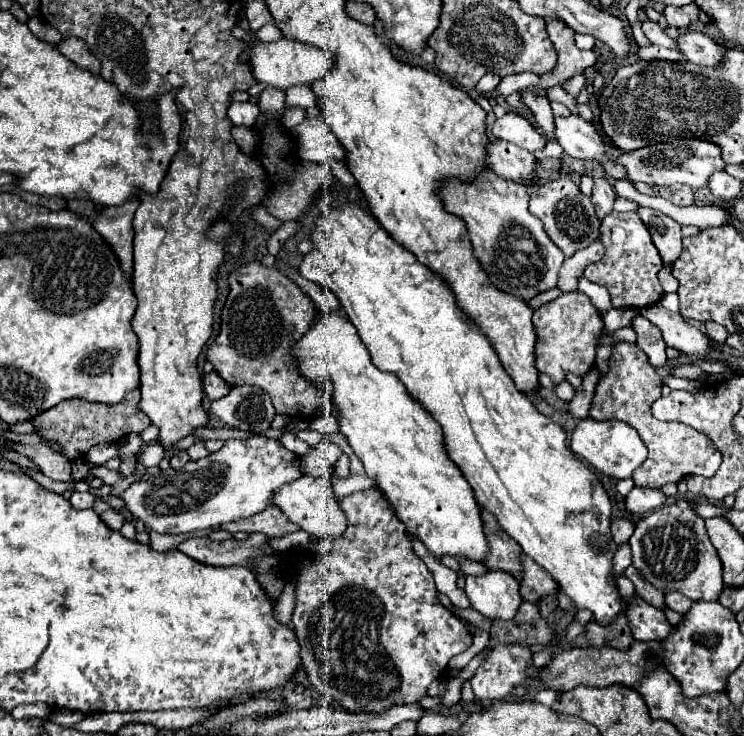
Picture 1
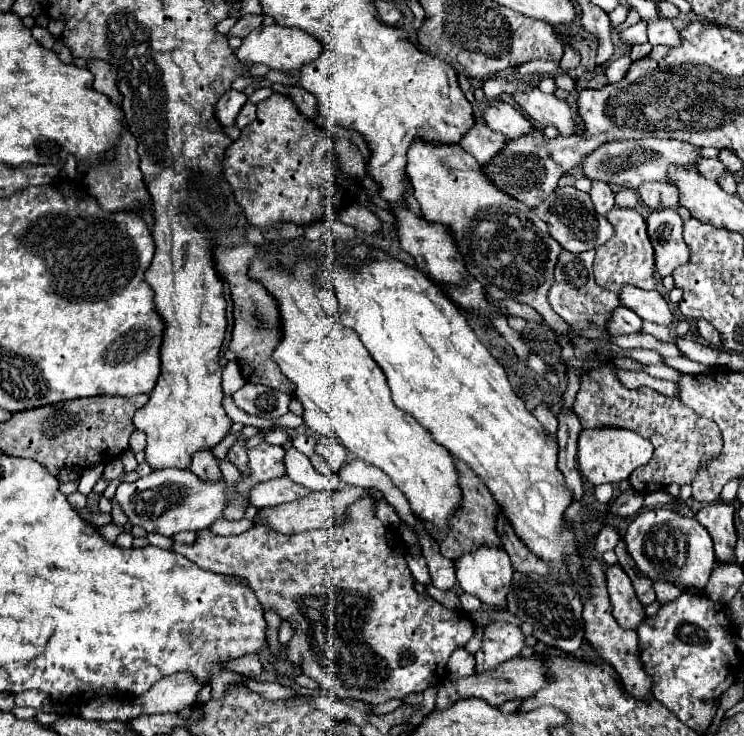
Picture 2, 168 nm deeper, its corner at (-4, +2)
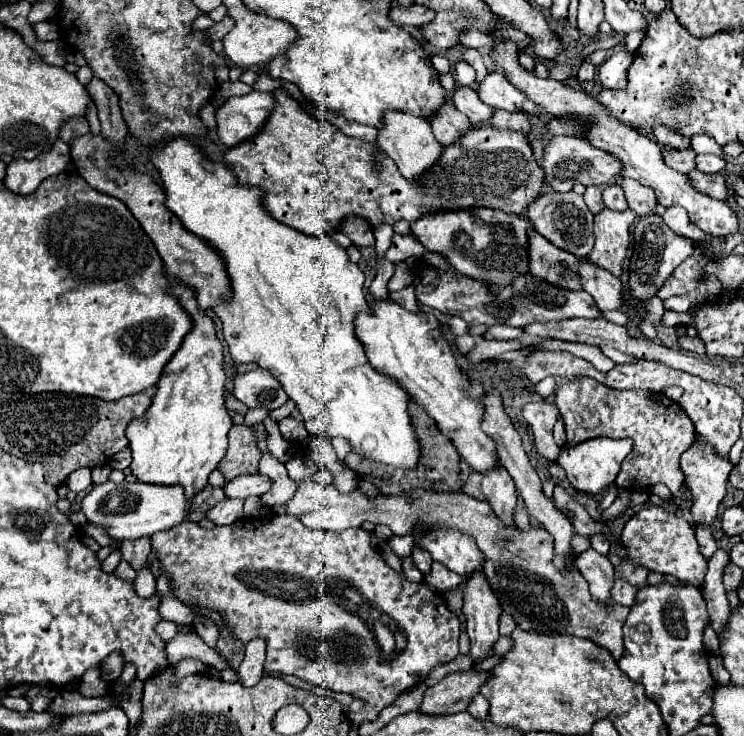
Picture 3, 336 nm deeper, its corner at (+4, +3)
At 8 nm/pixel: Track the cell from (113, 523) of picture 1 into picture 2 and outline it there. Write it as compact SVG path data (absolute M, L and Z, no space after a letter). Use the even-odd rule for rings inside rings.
M109 522L109 524L105 524L105 526L99 528L99 534L101 534L101 538L107 540L109 544L115 544L115 538L121 534L121 530L123 530L123 528L119 528L119 526L115 526L113 522Z

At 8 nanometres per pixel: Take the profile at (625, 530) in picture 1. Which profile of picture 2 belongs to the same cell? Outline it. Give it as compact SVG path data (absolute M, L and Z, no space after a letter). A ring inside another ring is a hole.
M605 526L595 538L595 550L599 554L603 554L607 550L613 550L617 542L619 542L619 530L613 528L613 526Z

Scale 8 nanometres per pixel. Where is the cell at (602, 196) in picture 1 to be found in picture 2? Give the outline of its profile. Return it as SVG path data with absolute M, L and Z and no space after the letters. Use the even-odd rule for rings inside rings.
M593 182L593 188L591 188L591 200L593 200L593 206L595 210L605 216L613 206L615 206L615 196L613 196L613 190L609 184L605 182Z

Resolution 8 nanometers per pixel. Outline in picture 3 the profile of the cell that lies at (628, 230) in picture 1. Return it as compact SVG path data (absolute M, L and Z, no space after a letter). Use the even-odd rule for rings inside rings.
M603 209L595 215L595 247L587 255L589 263L621 277L623 261L627 257L627 249L631 243L629 227L635 219L631 209L627 211L613 211Z

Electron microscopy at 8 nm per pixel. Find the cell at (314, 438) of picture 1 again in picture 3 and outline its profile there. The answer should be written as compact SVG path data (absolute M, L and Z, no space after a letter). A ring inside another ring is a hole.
M287 467L289 469L289 477L295 479L299 483L293 499L289 499L285 503L285 513L297 517L305 527L309 529L327 529L327 531L343 531L349 527L359 527L363 521L371 521L371 523L383 523L387 525L395 535L413 535L417 525L439 525L445 529L455 529L459 533L465 533L469 537L473 537L479 545L479 549L485 555L485 565L483 565L483 573L495 593L495 597L501 603L501 609L505 613L509 613L517 627L523 631L535 631L535 633L543 633L543 635L575 635L575 637L583 637L587 635L589 639L597 639L597 645L605 647L607 651L611 651L613 659L619 661L619 657L623 655L623 623L629 615L629 607L621 607L621 605L613 605L613 607L603 607L601 603L593 601L589 595L589 587L585 583L585 579L579 573L569 573L569 575L561 575L555 565L553 565L553 535L549 535L549 531L533 527L529 531L521 531L517 525L515 527L507 527L503 525L503 521L495 515L495 511L489 507L489 503L485 501L477 501L465 493L431 493L431 491L423 491L417 489L413 491L413 497L407 499L405 495L381 495L377 499L369 499L365 497L359 489L353 491L351 495L341 495L333 485L321 485L317 481L313 481L313 475L317 471L321 471L321 467Z

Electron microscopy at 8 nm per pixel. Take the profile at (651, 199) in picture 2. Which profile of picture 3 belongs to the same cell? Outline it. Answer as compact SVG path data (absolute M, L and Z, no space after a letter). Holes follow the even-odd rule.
M623 179L621 181L621 187L625 191L625 197L627 197L627 203L629 207L637 213L637 215L651 215L655 211L655 205L657 205L657 195L651 187L645 187L633 179Z

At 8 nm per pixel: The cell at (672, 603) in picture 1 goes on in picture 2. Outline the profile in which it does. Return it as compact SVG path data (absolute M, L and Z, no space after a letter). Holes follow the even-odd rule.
M655 580L653 588L655 588L655 594L657 594L657 602L661 602L661 604L665 604L665 602L669 602L669 600L673 600L681 594L681 590L675 584L669 584L665 580Z

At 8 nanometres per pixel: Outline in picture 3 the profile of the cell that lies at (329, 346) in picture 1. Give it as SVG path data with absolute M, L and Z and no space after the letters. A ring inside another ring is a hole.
M175 139L171 141L165 149L159 149L157 153L151 155L155 167L159 169L161 177L163 177L163 185L165 185L165 193L167 193L167 207L181 219L181 223L191 231L195 233L197 237L203 237L207 239L209 245L217 247L217 251L223 255L225 259L225 265L227 265L227 273L231 277L231 287L233 287L233 295L229 299L229 303L221 305L221 307L213 307L215 313L221 317L223 321L223 335L225 335L225 341L229 345L229 351L231 351L231 357L235 359L235 363L251 363L255 361L259 367L267 369L281 385L283 389L287 391L289 399L295 401L297 409L301 411L303 415L303 423L305 423L305 429L307 429L309 435L329 435L331 439L335 437L341 437L341 439L347 439L349 445L351 445L351 451L361 455L361 457L367 457L371 461L379 461L379 463L385 463L385 465L393 465L393 467L403 467L403 469L417 469L419 465L419 459L421 459L421 445L419 445L419 439L417 439L417 433L415 433L415 427L413 427L413 421L411 421L411 415L409 415L409 395L405 395L405 391L393 381L393 379L387 379L387 375L379 375L367 361L365 357L365 351L363 351L363 345L361 341L355 337L353 333L353 319L355 319L355 313L359 311L367 311L367 305L365 305L365 295L363 295L363 281L365 281L365 275L363 271L349 261L349 255L343 247L339 247L333 239L328 235L305 235L305 233L299 233L297 229L291 229L283 223L277 223L273 217L267 215L267 211L261 207L261 195L263 191L257 189L257 187L251 187L251 185L239 185L233 171L227 169L225 165L221 163L211 163L207 161L201 151L197 151L197 147L193 147L189 141L185 139Z

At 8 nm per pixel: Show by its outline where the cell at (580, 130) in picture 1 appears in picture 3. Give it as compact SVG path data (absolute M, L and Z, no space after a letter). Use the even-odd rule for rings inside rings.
M491 71L483 83L475 85L473 89L477 89L483 103L505 111L519 111L521 105L529 99L523 95L523 91L517 91L517 87L513 87L513 83L509 83L501 71Z

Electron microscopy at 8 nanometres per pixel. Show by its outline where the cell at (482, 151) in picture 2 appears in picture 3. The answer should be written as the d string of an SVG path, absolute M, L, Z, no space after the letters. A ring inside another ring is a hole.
M447 97L447 103L441 107L441 111L437 111L437 115L429 123L433 127L433 133L437 135L437 141L441 141L441 145L457 143L461 135L471 131L469 119L465 119L465 115L461 115L453 107L453 101L449 97Z

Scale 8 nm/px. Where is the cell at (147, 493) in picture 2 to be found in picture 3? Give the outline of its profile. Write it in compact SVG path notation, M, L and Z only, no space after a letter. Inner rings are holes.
M103 483L93 487L91 493L83 499L83 513L85 517L107 529L109 537L123 541L123 539L139 539L151 537L157 531L165 531L177 527L183 521L189 521L191 515L191 499L185 497L181 485L151 485L151 483Z

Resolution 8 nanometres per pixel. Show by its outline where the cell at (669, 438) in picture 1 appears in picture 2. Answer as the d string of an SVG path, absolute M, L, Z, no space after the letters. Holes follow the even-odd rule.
M609 362L583 376L577 392L573 412L577 414L581 428L625 428L647 438L655 452L647 466L637 468L629 476L629 484L639 494L651 494L663 490L675 482L679 486L691 484L697 468L703 460L717 456L721 450L721 434L713 420L695 414L691 408L681 406L677 398L667 398L651 388L627 390L615 376L615 366Z

